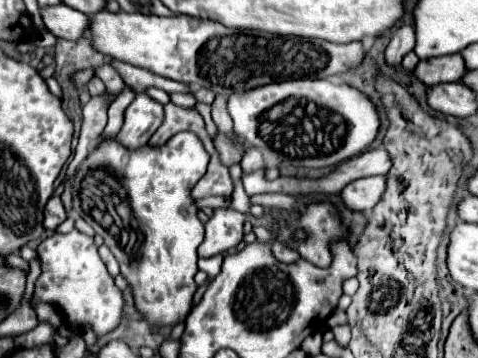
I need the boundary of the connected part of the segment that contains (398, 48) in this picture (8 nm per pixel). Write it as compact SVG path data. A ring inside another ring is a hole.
M401 25L393 33L393 37L391 37L391 41L389 41L387 49L385 49L387 63L389 65L401 65L403 55L407 51L411 51L413 45L415 45L415 31L413 31L413 27L411 25Z

